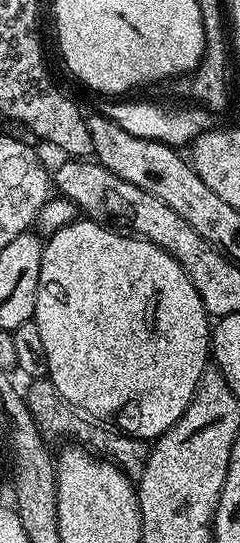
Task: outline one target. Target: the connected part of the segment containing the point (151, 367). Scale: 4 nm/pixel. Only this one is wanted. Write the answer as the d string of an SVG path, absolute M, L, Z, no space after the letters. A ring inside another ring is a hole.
M75 220L45 239L40 264L40 284L36 292L36 308L32 320L36 328L40 328L44 352L48 352L48 381L58 389L60 396L64 396L64 400L76 404L76 408L84 408L84 412L92 412L92 416L103 418L105 422L113 422L125 434L153 440L168 432L168 428L172 428L172 424L176 424L176 420L184 416L200 384L200 376L208 368L212 358L212 319L200 300L200 292L196 292L192 280L188 280L184 268L180 268L180 264L171 254L144 238L131 236L129 233L117 234L106 226L109 225L98 220Z

